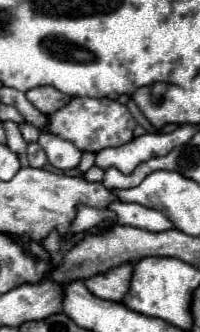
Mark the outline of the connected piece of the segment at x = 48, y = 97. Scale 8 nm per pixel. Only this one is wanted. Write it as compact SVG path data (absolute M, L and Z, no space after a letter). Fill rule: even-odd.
M34 87L34 89L30 89L30 91L26 93L26 97L28 97L28 101L30 101L38 111L42 111L44 115L56 113L58 109L66 107L66 105L70 103L70 99L72 99L70 95L60 93L60 91L54 89L54 87Z

